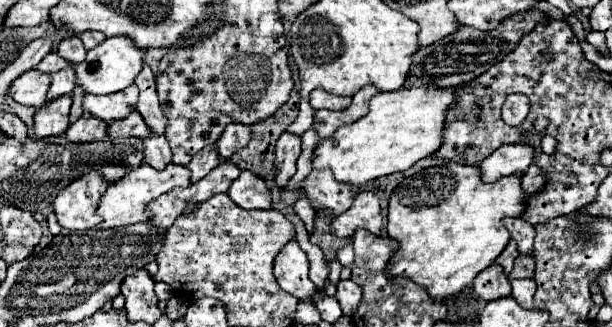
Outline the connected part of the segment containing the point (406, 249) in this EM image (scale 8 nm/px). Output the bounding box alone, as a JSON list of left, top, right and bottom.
[388,162,528,300]

